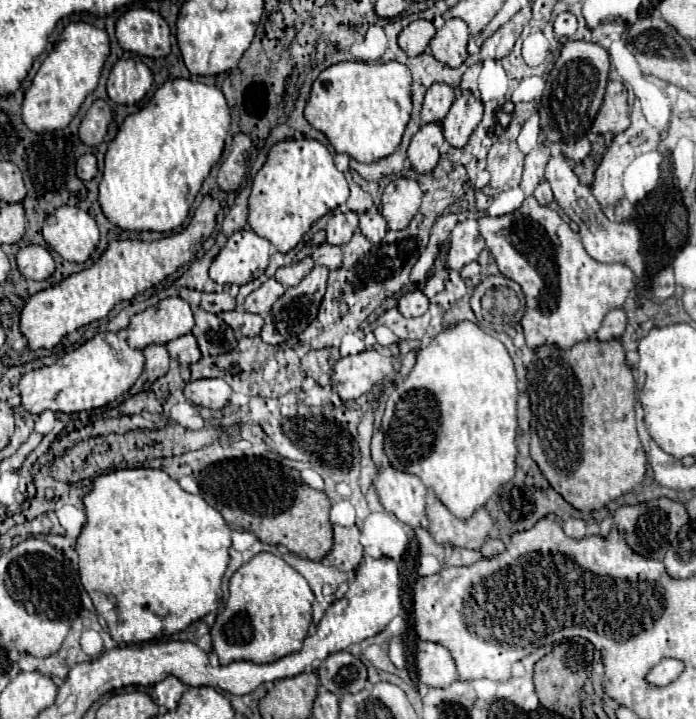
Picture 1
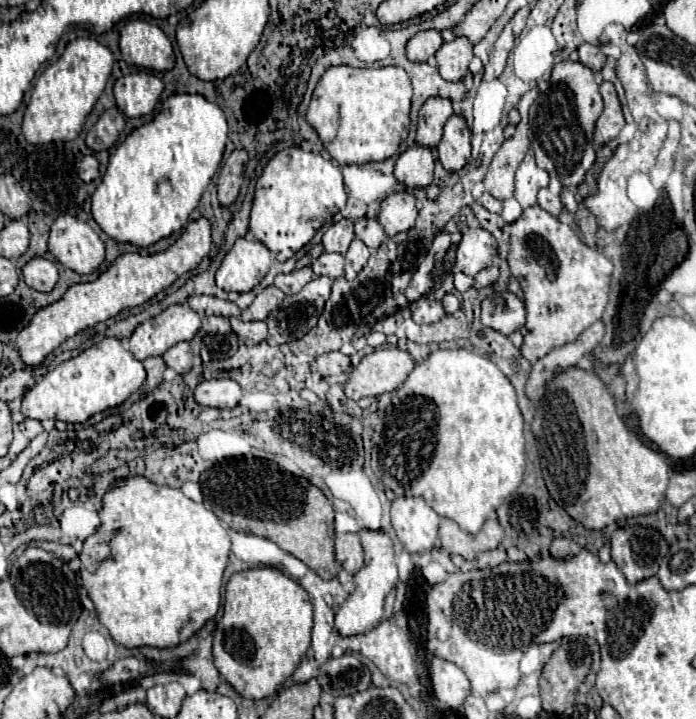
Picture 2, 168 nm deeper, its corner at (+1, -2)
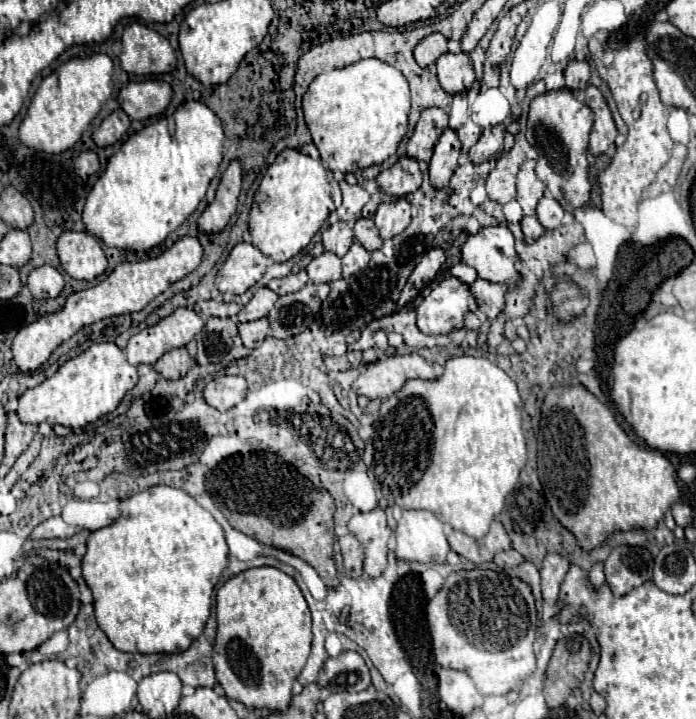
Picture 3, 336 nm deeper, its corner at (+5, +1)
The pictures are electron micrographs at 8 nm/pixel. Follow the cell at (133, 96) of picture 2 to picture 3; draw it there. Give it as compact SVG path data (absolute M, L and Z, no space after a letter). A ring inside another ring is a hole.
M145 80L129 82L119 92L119 104L133 120L147 120L165 112L171 104L173 88L167 82Z

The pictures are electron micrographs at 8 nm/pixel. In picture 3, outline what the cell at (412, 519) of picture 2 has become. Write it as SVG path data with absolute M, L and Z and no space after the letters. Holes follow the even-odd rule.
M403 510L395 536L395 554L401 560L445 564L447 554L451 552L443 522L427 510Z

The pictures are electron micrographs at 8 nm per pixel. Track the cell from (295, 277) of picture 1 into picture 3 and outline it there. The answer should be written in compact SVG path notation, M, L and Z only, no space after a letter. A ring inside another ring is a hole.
M301 270L299 274L289 274L289 276L285 276L285 278L275 278L275 280L271 280L271 282L269 282L269 288L271 288L273 292L277 292L279 296L283 296L283 294L293 294L293 292L301 290L307 282L309 282L309 276L307 276L305 270Z

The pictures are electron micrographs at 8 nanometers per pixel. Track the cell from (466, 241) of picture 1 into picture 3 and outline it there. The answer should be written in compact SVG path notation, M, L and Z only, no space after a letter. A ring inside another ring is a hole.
M491 226L491 228L483 228L481 232L473 234L467 238L465 246L463 246L463 262L473 266L479 274L479 278L487 280L487 282L495 282L495 284L507 284L509 288L513 284L517 284L519 280L519 272L515 268L515 264L519 262L517 250L515 250L515 238L509 232L507 226Z

